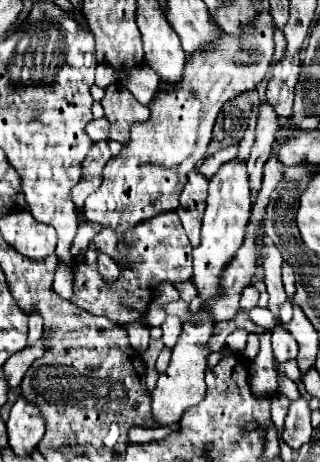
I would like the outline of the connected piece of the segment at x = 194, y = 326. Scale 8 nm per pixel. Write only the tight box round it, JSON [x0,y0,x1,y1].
[151,299,213,427]

